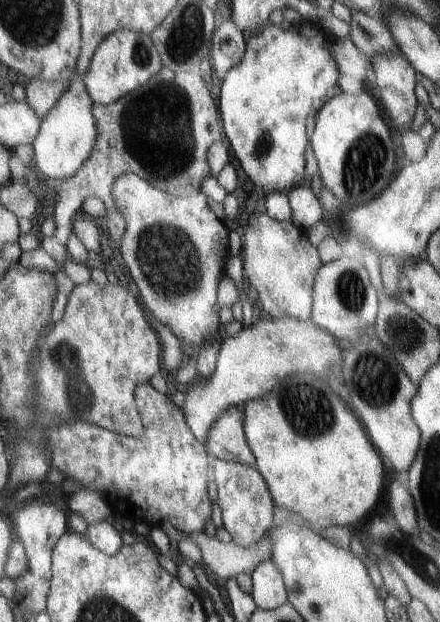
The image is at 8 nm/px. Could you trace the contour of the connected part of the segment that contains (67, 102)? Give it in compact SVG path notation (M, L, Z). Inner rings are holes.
M81 75L70 82L68 91L58 105L44 118L43 128L34 143L37 166L45 177L70 179L91 160L101 139L99 123L95 117L95 101Z

